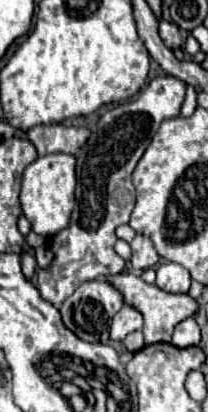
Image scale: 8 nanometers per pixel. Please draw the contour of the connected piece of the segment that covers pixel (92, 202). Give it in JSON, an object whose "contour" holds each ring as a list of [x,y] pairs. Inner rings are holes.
{"contour":[[[155,77],[147,83],[147,87],[131,101],[121,103],[109,109],[97,123],[97,129],[91,133],[89,141],[81,147],[77,157],[77,205],[71,215],[71,223],[67,229],[57,233],[51,239],[51,249],[55,259],[49,269],[37,271],[37,289],[45,301],[53,301],[53,305],[61,305],[83,281],[93,277],[79,277],[79,265],[99,265],[111,263],[115,229],[121,223],[129,221],[129,215],[135,205],[135,189],[131,183],[131,173],[145,153],[153,133],[159,129],[161,121],[179,115],[181,101],[185,97],[185,83],[177,77]],[[75,235],[87,235],[85,241],[73,241]]]}

